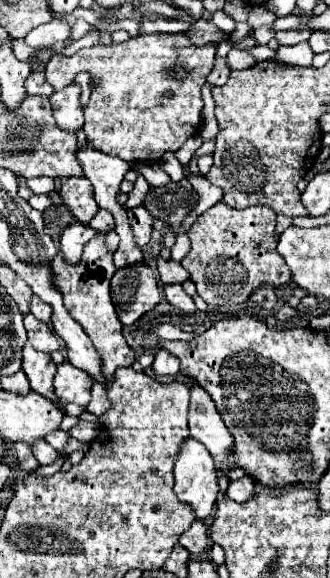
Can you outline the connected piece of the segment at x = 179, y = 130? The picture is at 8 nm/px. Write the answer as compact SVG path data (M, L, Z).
M185 33L165 35L139 35L125 43L111 43L111 45L93 45L89 49L77 51L73 57L55 55L47 67L45 77L55 89L63 89L65 85L73 83L73 77L79 71L87 71L95 81L97 87L91 95L89 107L85 107L85 133L87 141L101 153L115 155L123 161L159 161L165 151L177 151L189 137L199 131L201 125L201 87L205 77L213 69L215 63L215 45L197 47L189 41Z

